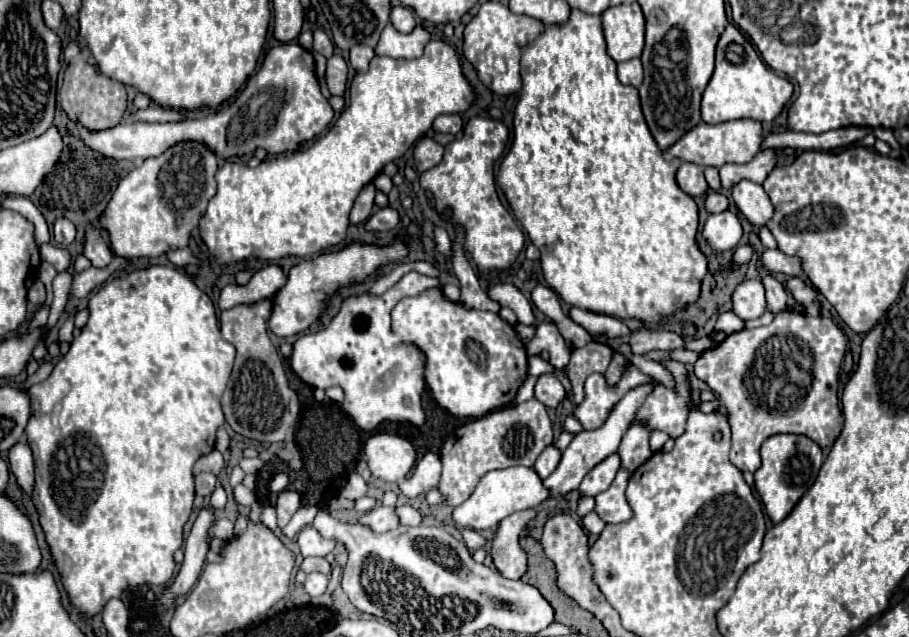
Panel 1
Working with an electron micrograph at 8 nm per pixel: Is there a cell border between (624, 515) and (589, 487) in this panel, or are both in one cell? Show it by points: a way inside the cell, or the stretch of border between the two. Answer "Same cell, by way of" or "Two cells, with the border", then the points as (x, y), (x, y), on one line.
Two cells, with the border (594, 498), (599, 496), (599, 493), (609, 489), (620, 468)

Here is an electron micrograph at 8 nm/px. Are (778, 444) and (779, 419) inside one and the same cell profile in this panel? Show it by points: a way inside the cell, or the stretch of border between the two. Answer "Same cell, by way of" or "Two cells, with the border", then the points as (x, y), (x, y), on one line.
Two cells, with the border (755, 473), (762, 463), (760, 456), (761, 445), (773, 435), (806, 435), (815, 443), (818, 443), (822, 449)

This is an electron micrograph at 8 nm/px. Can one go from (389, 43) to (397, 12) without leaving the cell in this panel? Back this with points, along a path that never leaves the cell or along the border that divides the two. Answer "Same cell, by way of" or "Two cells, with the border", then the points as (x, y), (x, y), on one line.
Two cells, with the border (390, 22), (391, 25), (393, 25), (393, 27), (397, 29), (397, 31), (406, 34), (412, 33), (415, 30), (415, 27), (420, 25)

